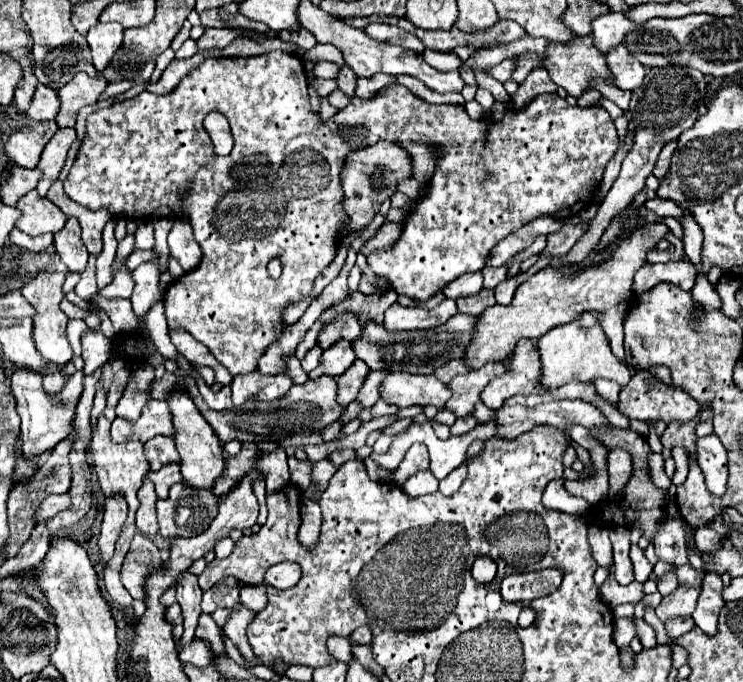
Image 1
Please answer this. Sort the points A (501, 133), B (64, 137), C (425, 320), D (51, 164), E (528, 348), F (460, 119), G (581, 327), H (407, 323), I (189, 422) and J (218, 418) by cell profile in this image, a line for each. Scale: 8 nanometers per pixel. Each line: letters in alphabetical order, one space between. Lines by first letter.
A F
B D
C H
E
G
I
J

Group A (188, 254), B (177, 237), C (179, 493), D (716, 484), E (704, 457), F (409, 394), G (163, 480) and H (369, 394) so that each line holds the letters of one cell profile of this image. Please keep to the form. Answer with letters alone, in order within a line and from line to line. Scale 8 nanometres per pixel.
A B
C
D E
F
G
H

